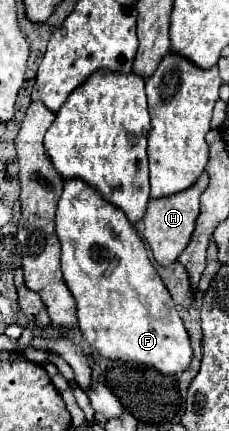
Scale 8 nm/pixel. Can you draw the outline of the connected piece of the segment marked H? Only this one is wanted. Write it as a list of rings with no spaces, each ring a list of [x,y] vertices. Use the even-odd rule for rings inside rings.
[[[204,172],[198,182],[194,186],[190,186],[190,190],[184,190],[182,194],[172,194],[170,198],[154,198],[148,202],[148,210],[144,216],[144,238],[152,248],[154,260],[160,266],[170,266],[178,260],[178,256],[182,254],[182,250],[188,246],[190,236],[194,232],[194,224],[200,212],[200,194],[204,192],[204,188],[208,186],[208,174]]]

